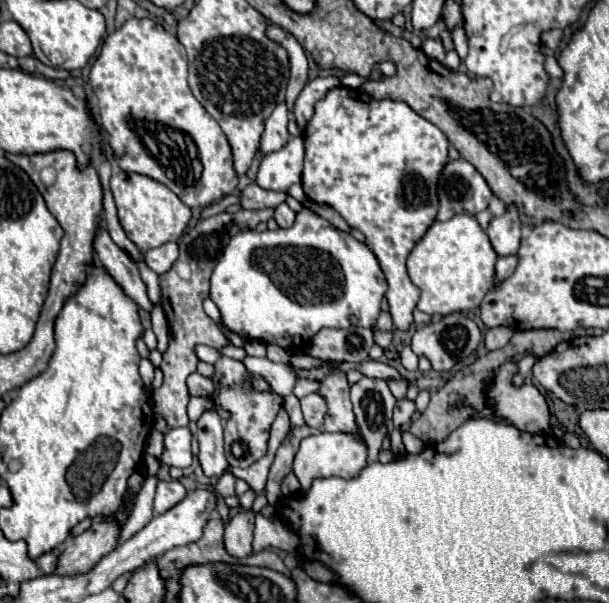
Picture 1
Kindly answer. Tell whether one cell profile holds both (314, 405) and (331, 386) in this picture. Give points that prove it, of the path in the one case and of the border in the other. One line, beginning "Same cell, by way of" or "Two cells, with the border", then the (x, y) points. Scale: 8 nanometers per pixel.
Two cells, with the border (317, 392), (324, 397), (325, 404), (328, 406), (328, 412), (326, 413), (321, 430)

